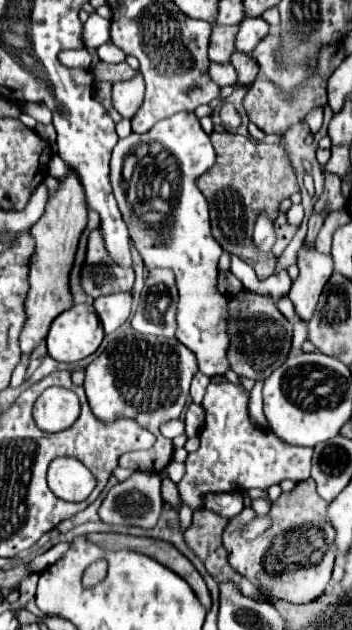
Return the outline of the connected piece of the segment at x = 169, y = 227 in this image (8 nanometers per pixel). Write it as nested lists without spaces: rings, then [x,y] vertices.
[[[176,113],[170,119],[158,121],[150,133],[146,133],[144,141],[138,141],[130,147],[130,135],[120,139],[112,151],[110,163],[110,181],[114,187],[114,197],[118,201],[124,223],[128,225],[130,239],[138,253],[144,259],[146,269],[168,267],[176,277],[178,287],[178,311],[176,311],[176,339],[184,343],[198,357],[200,371],[208,377],[224,375],[228,365],[228,297],[216,291],[218,279],[218,259],[222,255],[220,243],[212,237],[210,217],[208,217],[208,201],[202,191],[196,187],[196,179],[204,175],[214,165],[216,153],[210,143],[210,137],[200,127],[200,121],[194,113]]]

